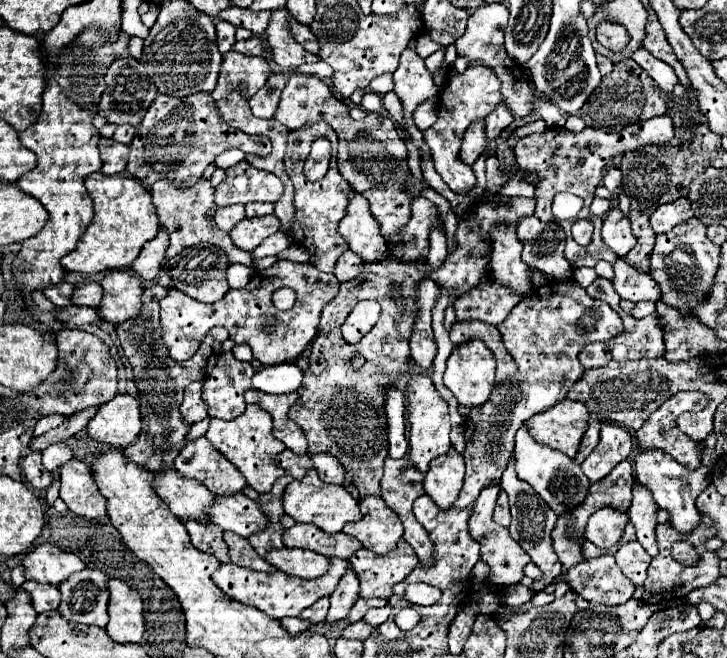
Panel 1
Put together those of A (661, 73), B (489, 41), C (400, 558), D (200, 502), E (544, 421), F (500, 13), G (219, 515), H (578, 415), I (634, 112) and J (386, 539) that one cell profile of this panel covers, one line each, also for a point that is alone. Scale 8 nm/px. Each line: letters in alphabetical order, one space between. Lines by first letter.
A
B F
C
D
E H
G
I
J

